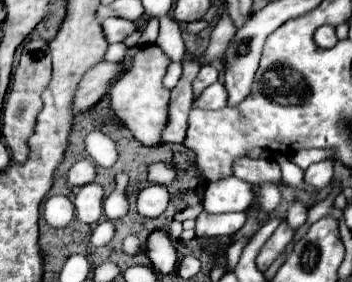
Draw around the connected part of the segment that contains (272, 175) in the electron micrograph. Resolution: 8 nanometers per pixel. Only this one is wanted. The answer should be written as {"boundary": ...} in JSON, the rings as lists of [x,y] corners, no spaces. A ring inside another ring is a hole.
{"boundary":[[[247,156],[237,158],[233,162],[233,174],[249,184],[261,184],[261,182],[279,182],[279,166],[269,160],[251,160]]]}

